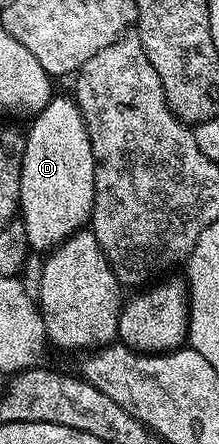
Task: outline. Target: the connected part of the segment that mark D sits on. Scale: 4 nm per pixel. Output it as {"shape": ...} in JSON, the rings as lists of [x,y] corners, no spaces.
{"shape":[[[58,96],[51,97],[47,106],[38,114],[33,115],[30,126],[30,131],[25,131],[24,137],[26,139],[26,147],[24,148],[24,156],[22,157],[22,171],[20,172],[20,196],[18,197],[18,205],[20,207],[20,219],[26,226],[27,240],[29,242],[29,249],[34,252],[49,252],[54,247],[59,246],[65,238],[71,238],[73,234],[77,234],[79,230],[83,229],[90,221],[90,210],[94,206],[94,153],[92,152],[92,144],[90,137],[86,131],[86,125],[82,119],[82,113],[78,107],[77,101],[73,97],[58,98]]]}

